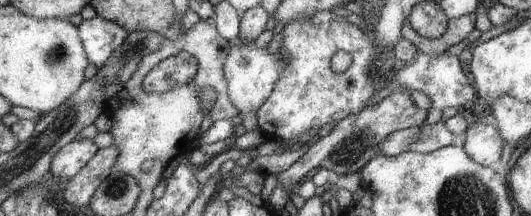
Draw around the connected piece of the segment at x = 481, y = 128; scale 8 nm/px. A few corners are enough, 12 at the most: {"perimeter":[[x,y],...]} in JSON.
{"perimeter":[[469,124],[461,148],[481,166],[499,160],[505,140],[487,124]]}

